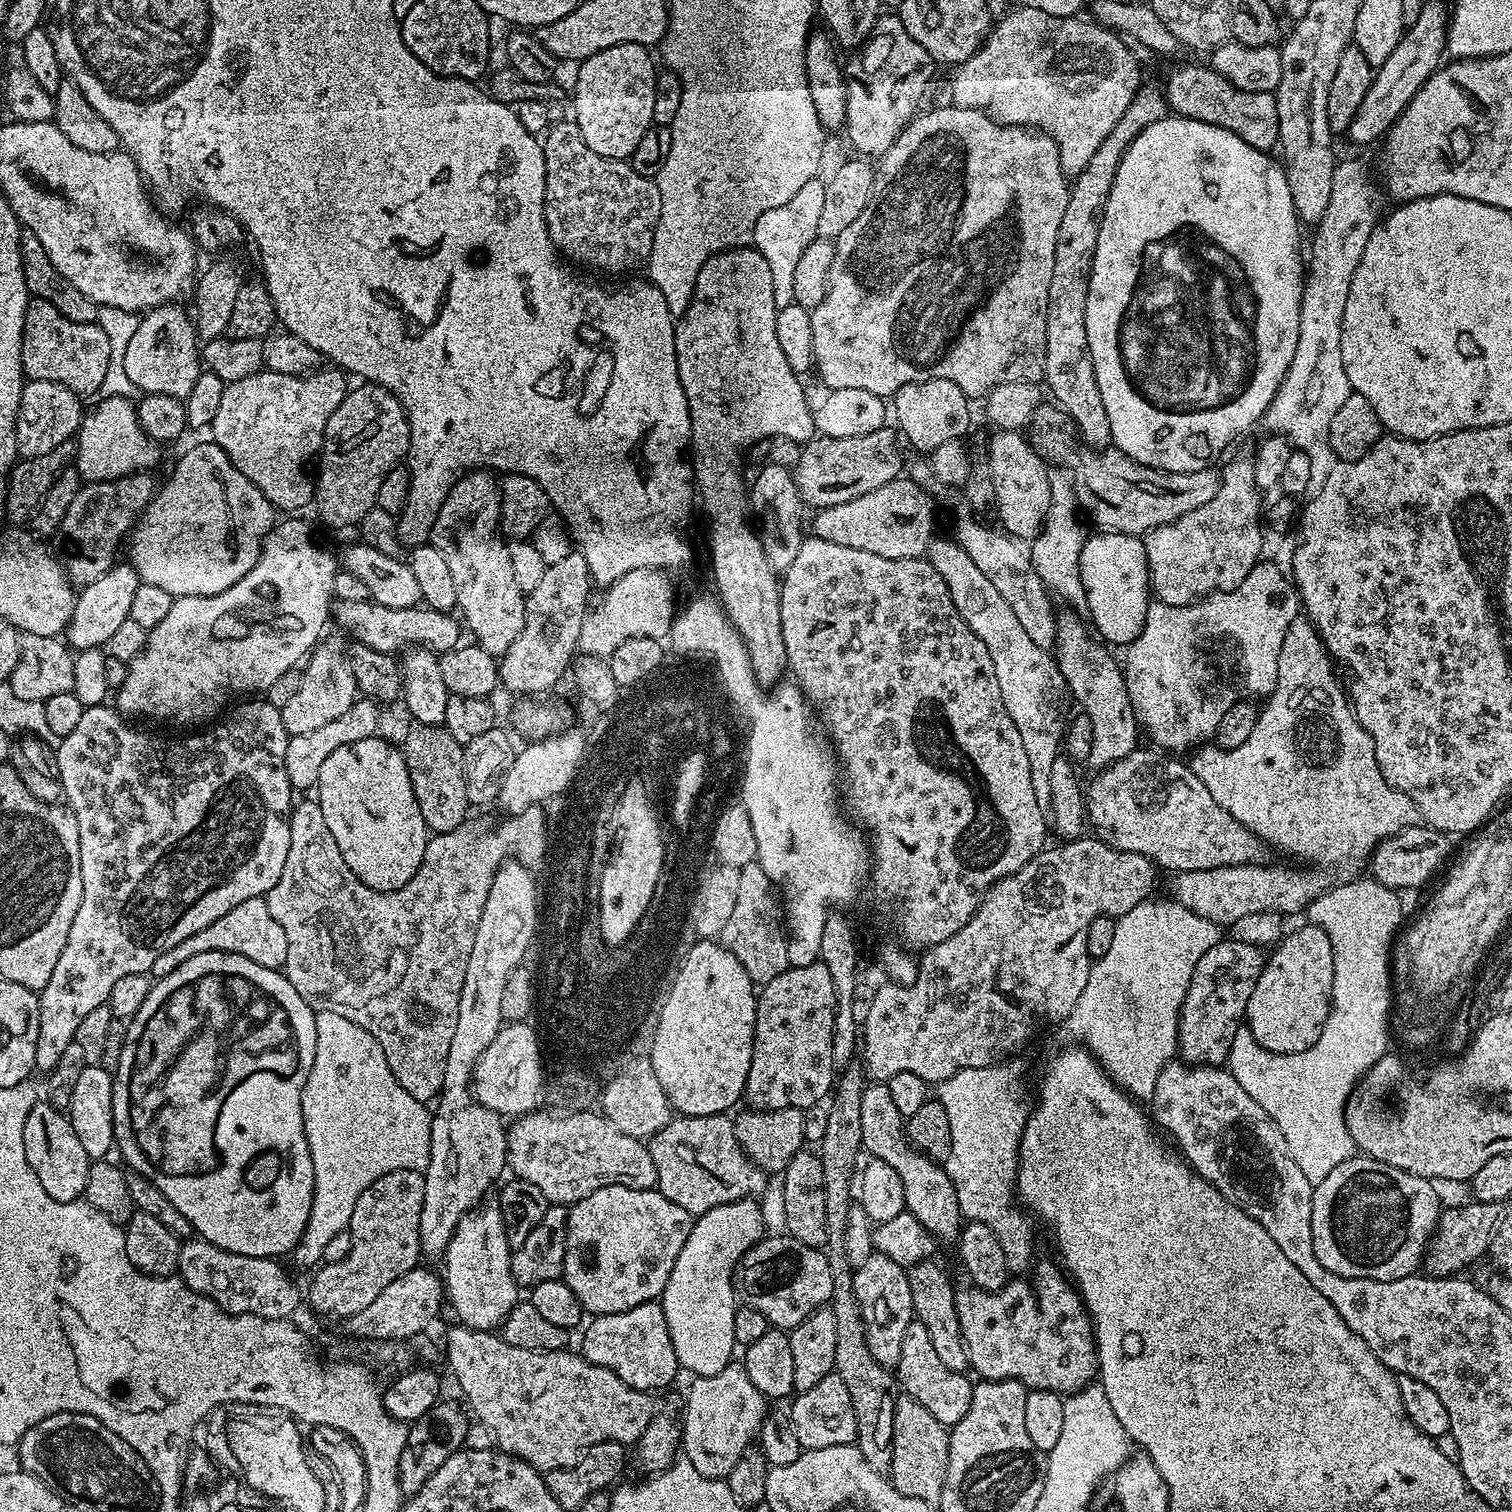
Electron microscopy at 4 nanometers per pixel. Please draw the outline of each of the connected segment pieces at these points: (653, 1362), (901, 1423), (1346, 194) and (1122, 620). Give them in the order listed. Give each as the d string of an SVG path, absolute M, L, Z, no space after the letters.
M663 1303L639 1304L630 1310L598 1316L589 1321L588 1329L587 1324L583 1329L585 1332L580 1340L580 1348L578 1347L579 1355L594 1366L602 1366L618 1374L626 1386L652 1394L655 1393L655 1388L666 1387L675 1378L676 1372L681 1371L674 1354L674 1342L670 1342Z
M903 1394L897 1395L894 1406L894 1434L892 1435L892 1466L890 1479L894 1490L898 1494L906 1494L910 1498L922 1498L923 1500L939 1501L942 1494L942 1486L946 1482L946 1466L950 1462L950 1442L948 1441L949 1429L922 1402Z
M1341 159L1337 163L1334 183L1330 185L1330 203L1326 205L1326 214L1322 214L1320 223L1314 228L1316 237L1312 240L1312 260L1310 256L1300 303L1298 350L1294 350L1294 362L1290 362L1290 370L1286 370L1286 378L1280 383L1276 397L1264 411L1263 427L1268 427L1269 433L1287 437L1293 449L1304 452L1306 458L1310 458L1309 493L1316 492L1330 474L1334 463L1330 446L1330 421L1353 391L1346 378L1346 366L1342 366L1342 314L1346 310L1346 298L1350 294L1354 270L1358 270L1358 262L1362 262L1362 250L1366 250L1366 242L1370 242L1370 234L1382 216L1380 196L1382 192L1377 181L1375 184L1368 177L1367 170L1358 161Z
M1096 530L1093 533L1093 536L1091 533L1085 539L1082 546L1082 558L1080 559L1080 573L1082 574L1082 586L1084 587L1084 604L1086 605L1086 609L1088 608L1089 614L1092 615L1090 624L1109 645L1121 644L1121 646L1127 646L1132 643L1134 638L1138 638L1150 603L1146 546L1143 539L1139 536L1107 530Z

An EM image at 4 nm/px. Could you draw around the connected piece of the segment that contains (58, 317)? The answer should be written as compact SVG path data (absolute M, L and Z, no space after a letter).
M29 299L22 330L22 366L28 380L58 382L75 396L87 398L108 383L110 342L100 323L70 322L66 314L54 310L50 302Z

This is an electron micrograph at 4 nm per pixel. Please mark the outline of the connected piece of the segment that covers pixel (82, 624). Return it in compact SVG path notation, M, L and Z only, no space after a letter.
M117 562L110 570L106 570L106 574L102 574L102 578L97 578L95 582L79 589L76 592L74 612L70 614L66 629L68 647L76 652L104 648L112 635L122 627L122 622L129 619L131 600L134 599L134 593L141 582L131 564Z

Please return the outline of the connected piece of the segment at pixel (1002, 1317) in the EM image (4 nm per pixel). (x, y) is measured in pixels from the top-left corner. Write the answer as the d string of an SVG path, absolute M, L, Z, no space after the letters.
M1039 1264L1031 1273L1032 1288L1024 1278L1012 1278L996 1292L986 1292L975 1286L961 1287L957 1291L958 1324L962 1326L968 1362L971 1371L976 1371L980 1380L1017 1380L1029 1390L1037 1388L1061 1394L1080 1392L1098 1376L1092 1319L1088 1316L1084 1299L1076 1291L1073 1281L1062 1271L1061 1265Z

